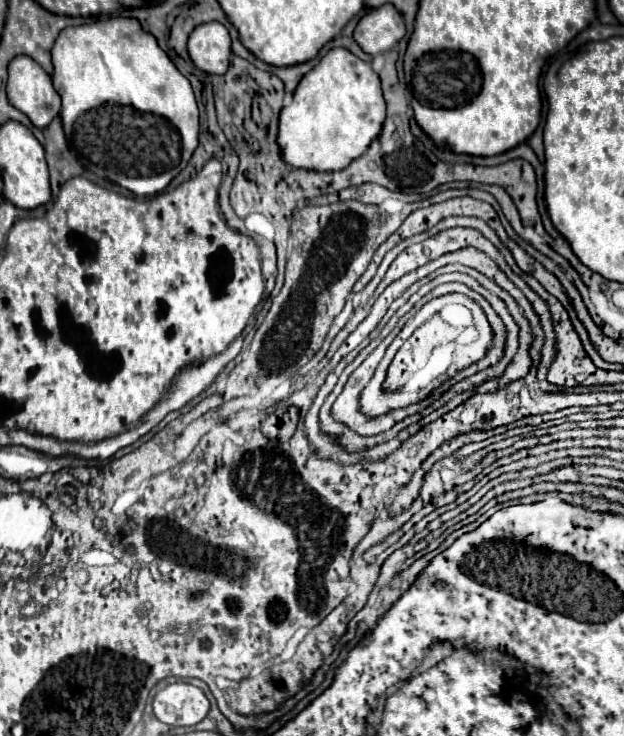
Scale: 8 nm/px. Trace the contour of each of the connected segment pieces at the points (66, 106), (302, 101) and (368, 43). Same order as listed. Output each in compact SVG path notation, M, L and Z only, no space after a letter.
M109 17L109 19L89 23L89 25L77 25L77 27L63 29L53 45L53 67L55 67L55 71L51 75L53 87L63 101L63 107L61 107L63 131L67 135L71 151L77 155L79 163L87 171L91 171L103 179L109 179L109 181L133 191L135 195L147 197L147 195L161 193L169 185L169 181L187 165L187 161L191 159L191 155L197 147L197 137L199 137L199 109L195 103L191 83L179 73L179 69L167 57L167 53L157 45L157 39L149 31L145 31L137 19L133 19L133 17Z
M331 49L309 73L303 75L291 103L281 109L277 145L283 161L291 167L337 173L365 153L371 141L379 135L383 121L385 99L379 75L351 51Z
M393 5L371 9L367 15L359 19L353 33L357 45L369 55L389 51L403 35L405 23L401 13Z

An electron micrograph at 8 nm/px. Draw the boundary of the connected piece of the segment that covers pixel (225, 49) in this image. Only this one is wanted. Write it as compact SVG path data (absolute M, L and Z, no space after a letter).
M219 21L201 23L189 35L187 51L201 71L223 75L229 67L231 57L229 31Z

